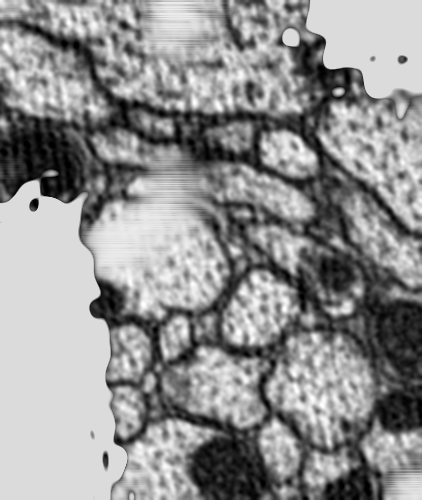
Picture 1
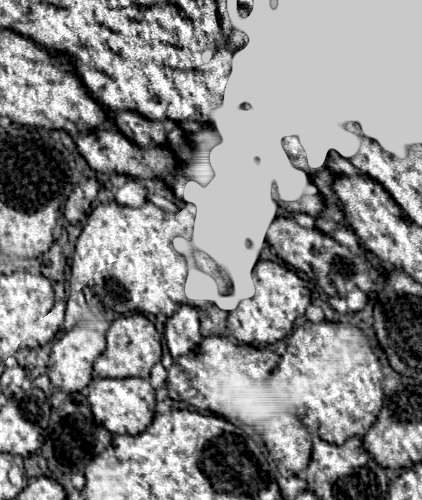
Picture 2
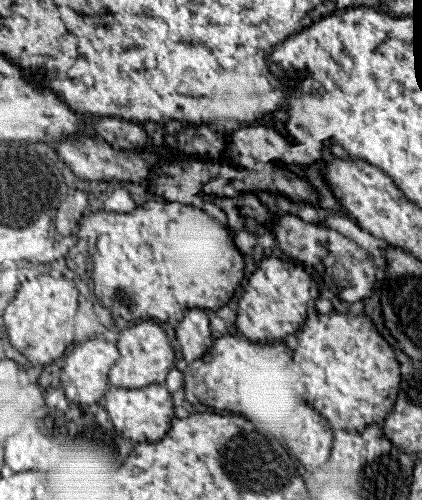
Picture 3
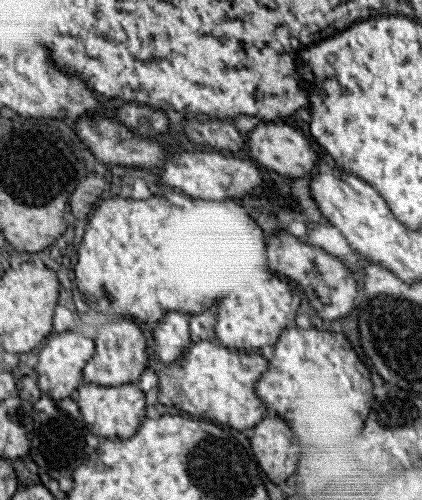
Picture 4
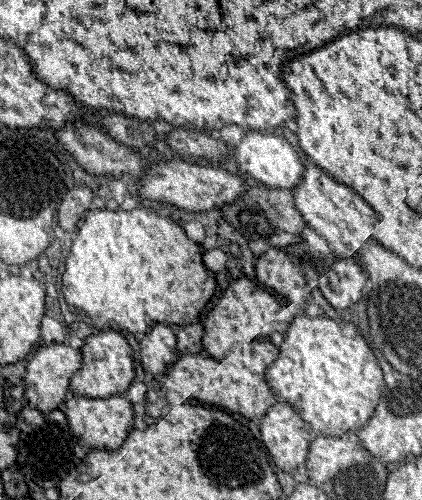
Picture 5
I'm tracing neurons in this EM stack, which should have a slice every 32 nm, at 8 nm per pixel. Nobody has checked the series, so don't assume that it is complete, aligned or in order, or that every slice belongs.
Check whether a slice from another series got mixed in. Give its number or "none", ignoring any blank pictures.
none

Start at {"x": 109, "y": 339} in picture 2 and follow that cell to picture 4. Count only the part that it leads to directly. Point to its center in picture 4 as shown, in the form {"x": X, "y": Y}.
{"x": 121, "y": 352}

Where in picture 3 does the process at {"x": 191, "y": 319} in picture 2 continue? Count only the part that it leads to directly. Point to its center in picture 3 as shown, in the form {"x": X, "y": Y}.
{"x": 194, "y": 335}

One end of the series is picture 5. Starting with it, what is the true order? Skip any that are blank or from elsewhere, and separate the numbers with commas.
5, 4, 3, 2, 1

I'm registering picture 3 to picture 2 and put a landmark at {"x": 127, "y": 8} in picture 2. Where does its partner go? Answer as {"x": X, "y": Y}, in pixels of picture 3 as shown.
{"x": 101, "y": 16}

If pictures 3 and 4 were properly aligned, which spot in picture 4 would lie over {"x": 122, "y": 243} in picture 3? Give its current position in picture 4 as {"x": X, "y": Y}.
{"x": 109, "y": 240}

